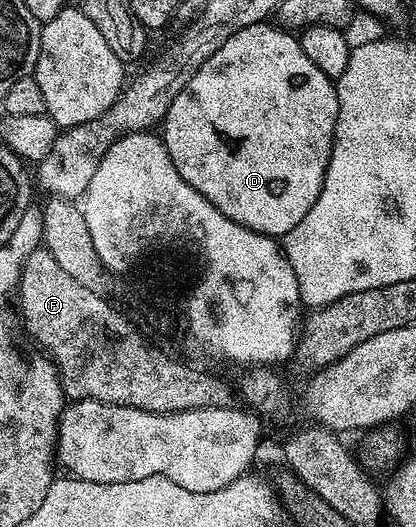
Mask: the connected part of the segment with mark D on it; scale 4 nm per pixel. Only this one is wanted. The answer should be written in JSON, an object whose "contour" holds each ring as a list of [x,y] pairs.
{"contour":[[[260,23],[245,27],[229,39],[225,39],[221,48],[191,76],[189,83],[181,91],[181,95],[177,95],[177,99],[173,99],[167,114],[163,117],[161,136],[163,146],[169,151],[169,159],[173,159],[173,167],[177,167],[181,179],[185,179],[185,183],[189,183],[189,187],[193,187],[201,195],[205,195],[205,199],[209,199],[209,203],[213,203],[213,207],[220,209],[229,219],[233,219],[253,231],[263,233],[266,237],[282,239],[289,231],[293,231],[293,227],[297,227],[297,223],[301,223],[301,219],[305,219],[305,215],[309,215],[309,207],[313,207],[313,203],[321,191],[323,180],[327,174],[327,164],[331,158],[331,148],[335,142],[338,110],[335,81],[324,75],[305,55],[305,51],[301,51],[298,36],[278,24]]]}

